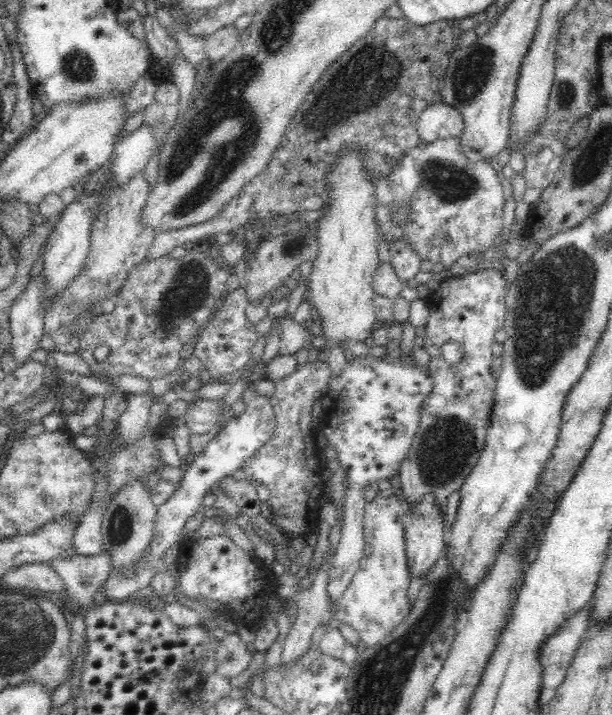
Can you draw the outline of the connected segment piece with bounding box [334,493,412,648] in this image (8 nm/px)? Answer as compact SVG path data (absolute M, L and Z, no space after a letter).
M398 493L390 497L376 496L364 508L364 554L352 582L338 602L335 619L358 631L366 647L376 646L404 618L408 618L408 585L411 576L405 551L404 519L409 505Z

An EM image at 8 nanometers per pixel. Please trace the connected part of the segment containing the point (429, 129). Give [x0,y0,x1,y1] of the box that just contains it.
[417,100,463,143]

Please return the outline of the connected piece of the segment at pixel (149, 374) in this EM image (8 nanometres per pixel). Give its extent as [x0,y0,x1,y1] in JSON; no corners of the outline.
[74,245,228,383]

